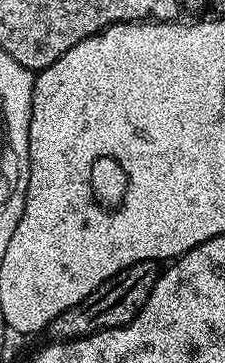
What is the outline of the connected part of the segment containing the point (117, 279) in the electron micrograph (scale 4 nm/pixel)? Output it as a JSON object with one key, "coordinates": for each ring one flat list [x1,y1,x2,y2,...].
{"coordinates":[[143,261,115,273,95,293,91,293,79,305,59,313,55,321,51,321,47,328,47,335,50,340,64,341,66,339,82,339,88,335,94,335,100,331,105,331,108,327,126,327,139,312,147,301,151,289,155,289,155,281,159,274,157,263]]}

